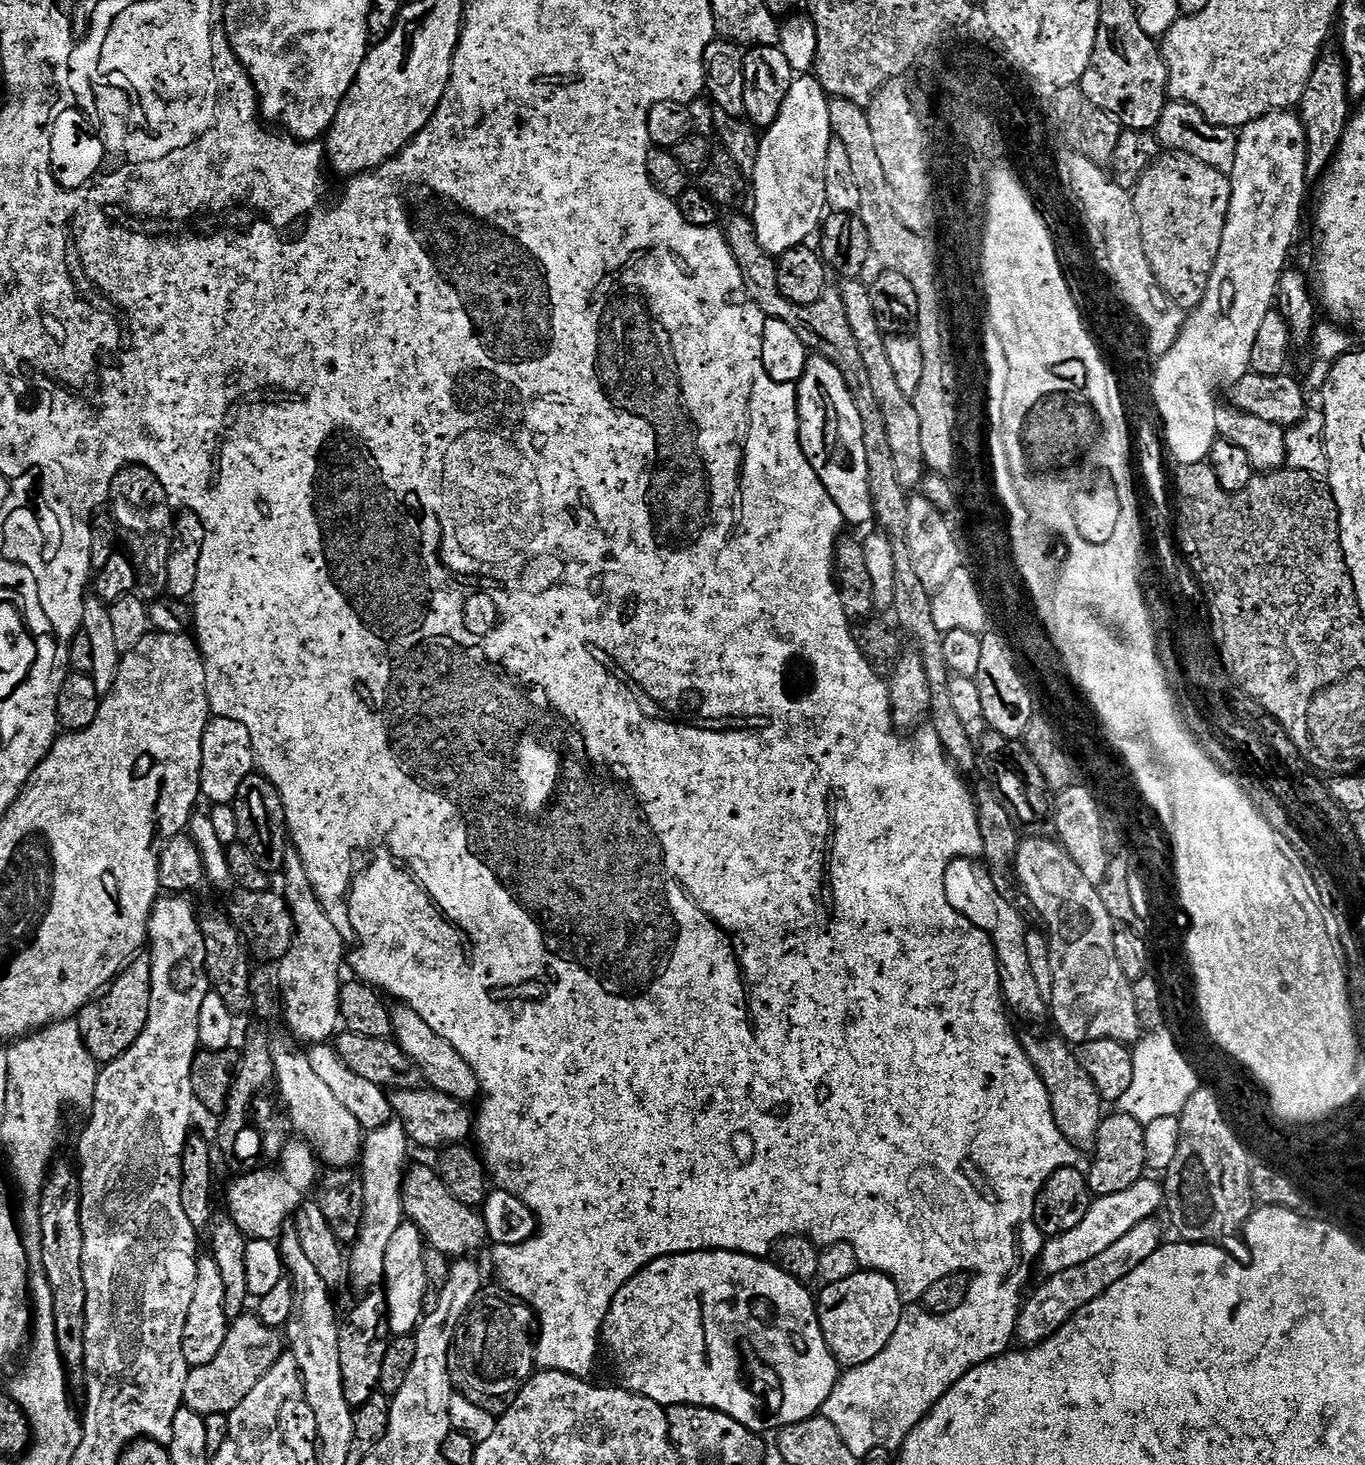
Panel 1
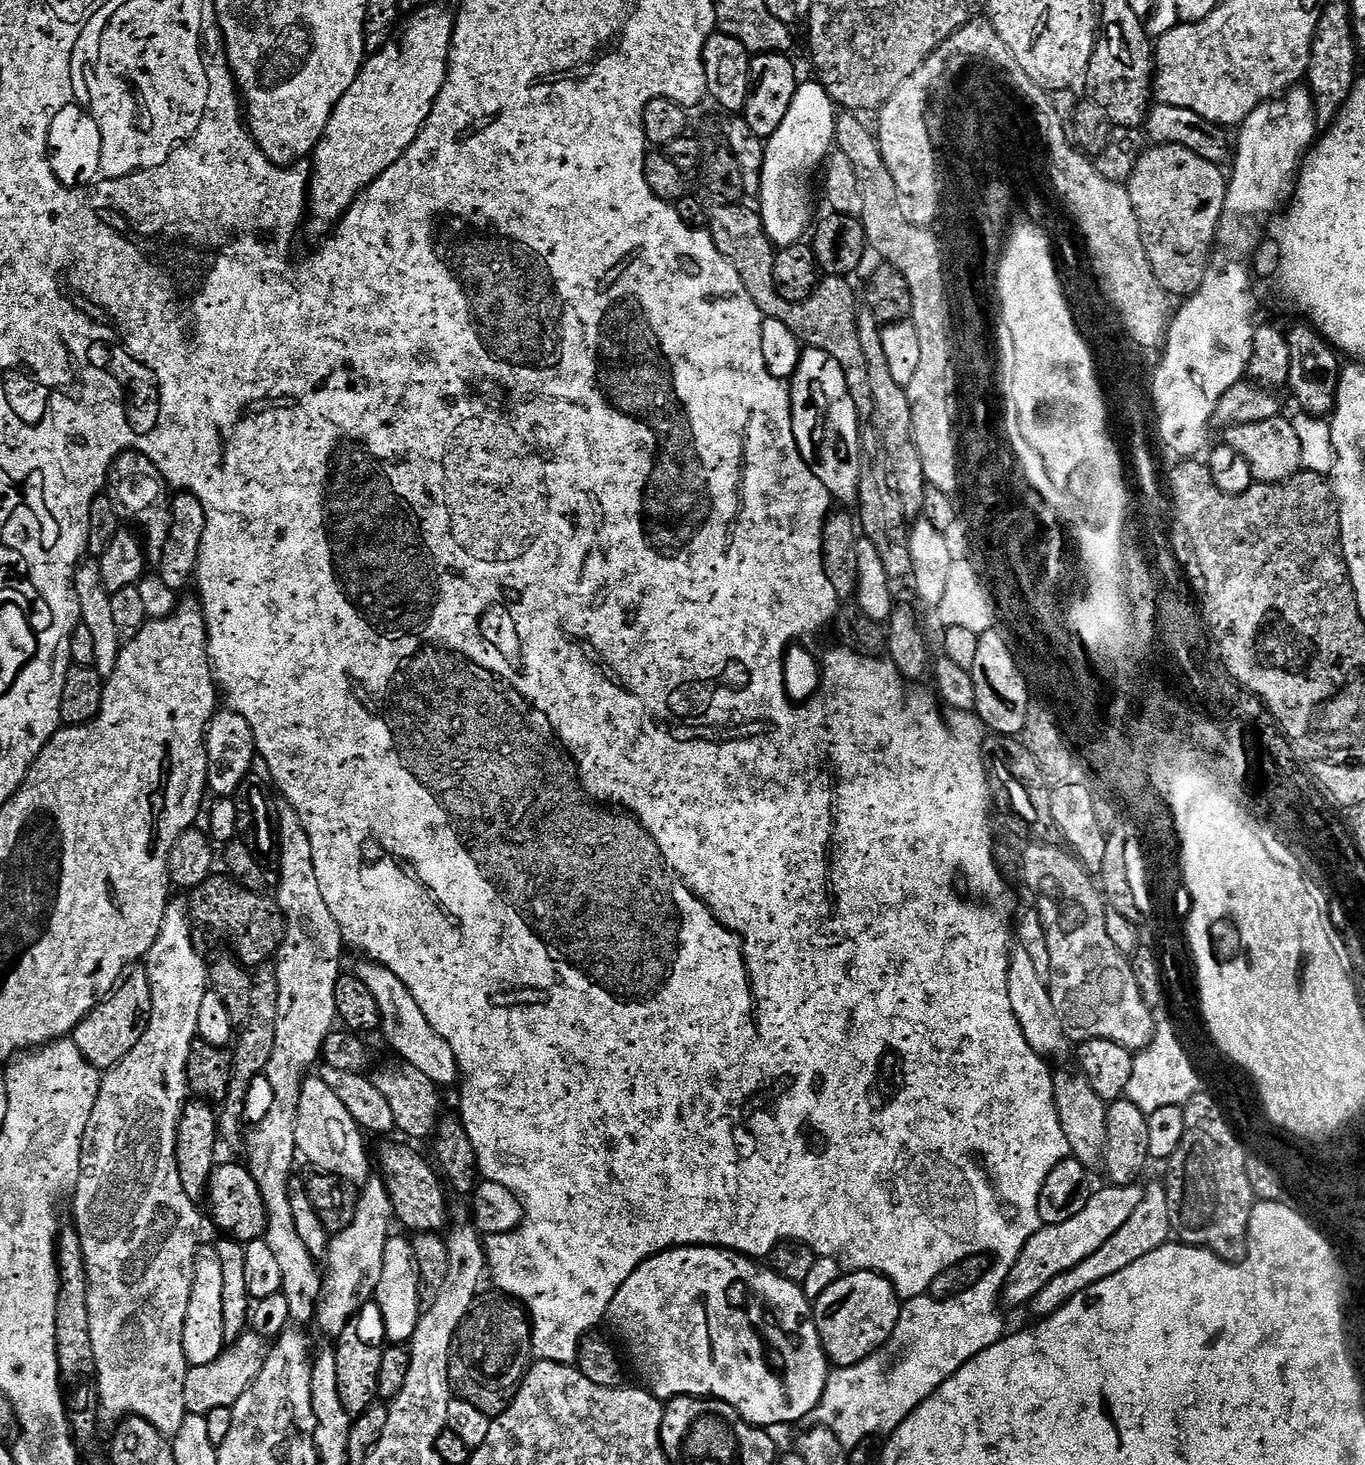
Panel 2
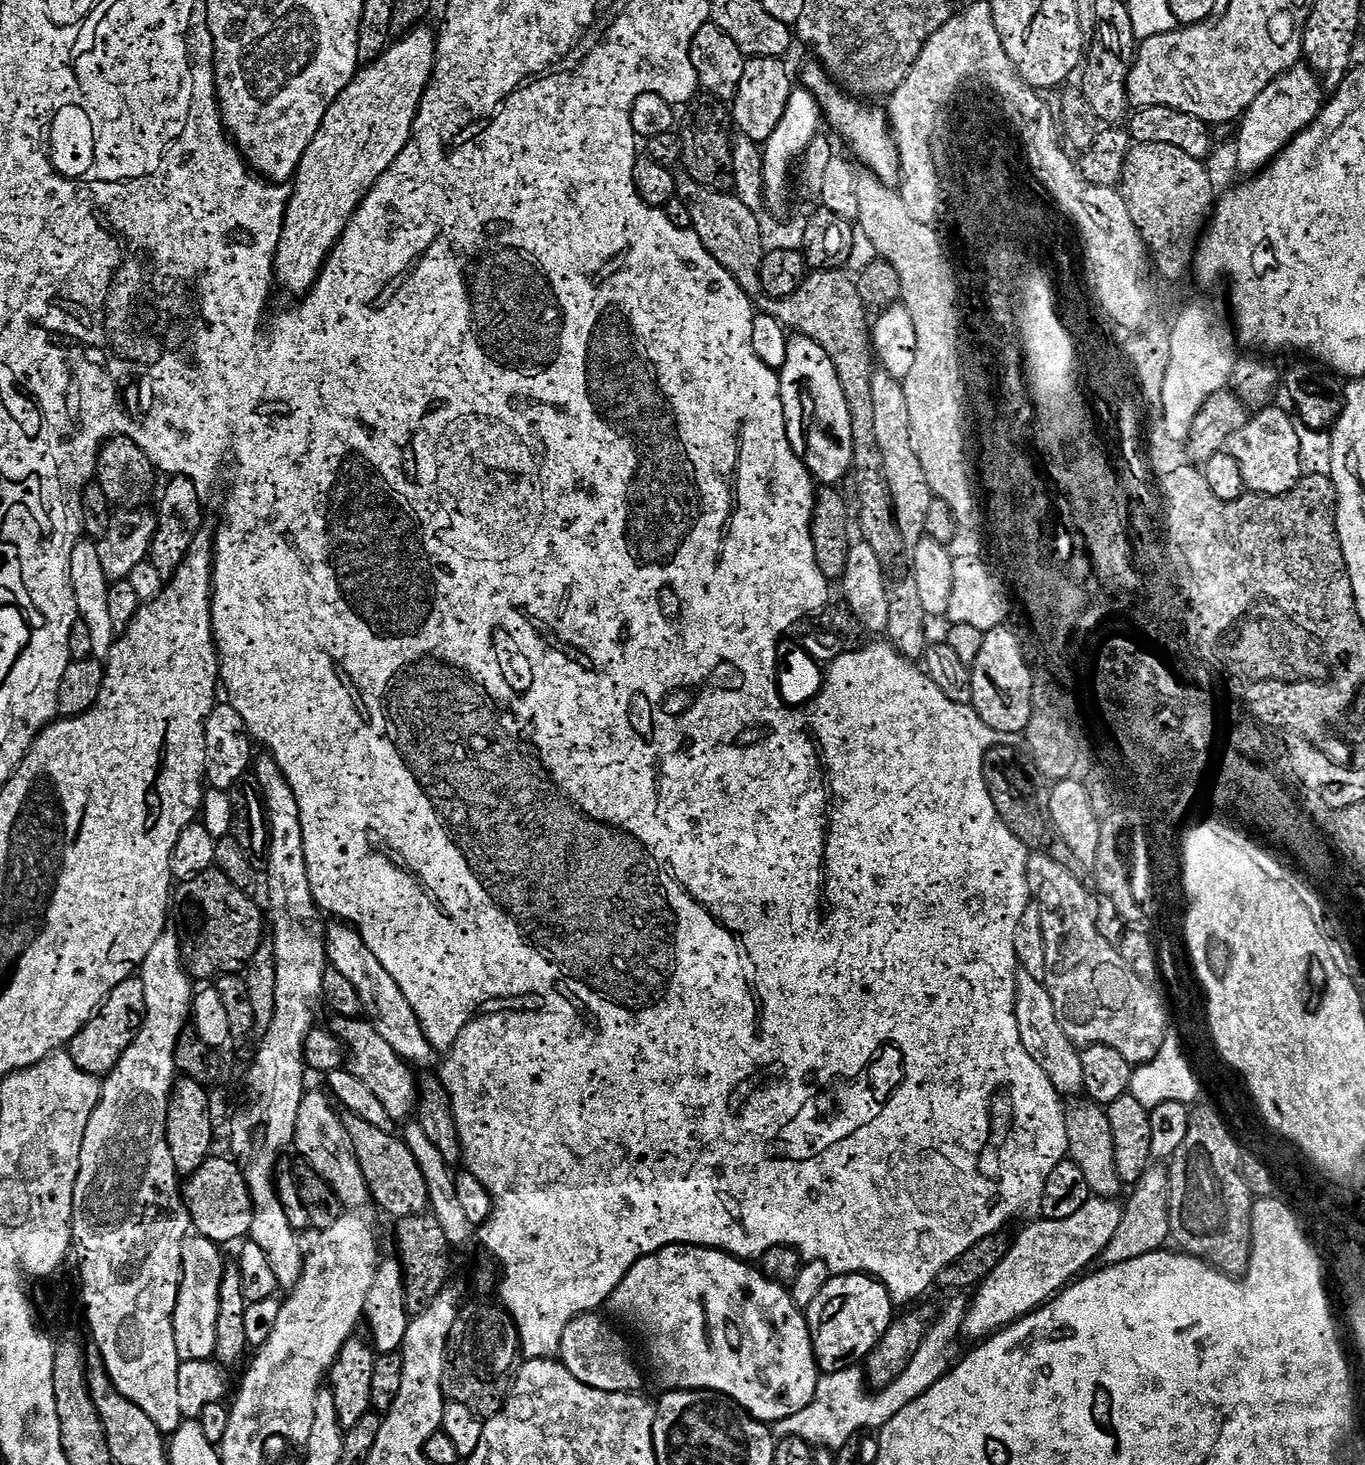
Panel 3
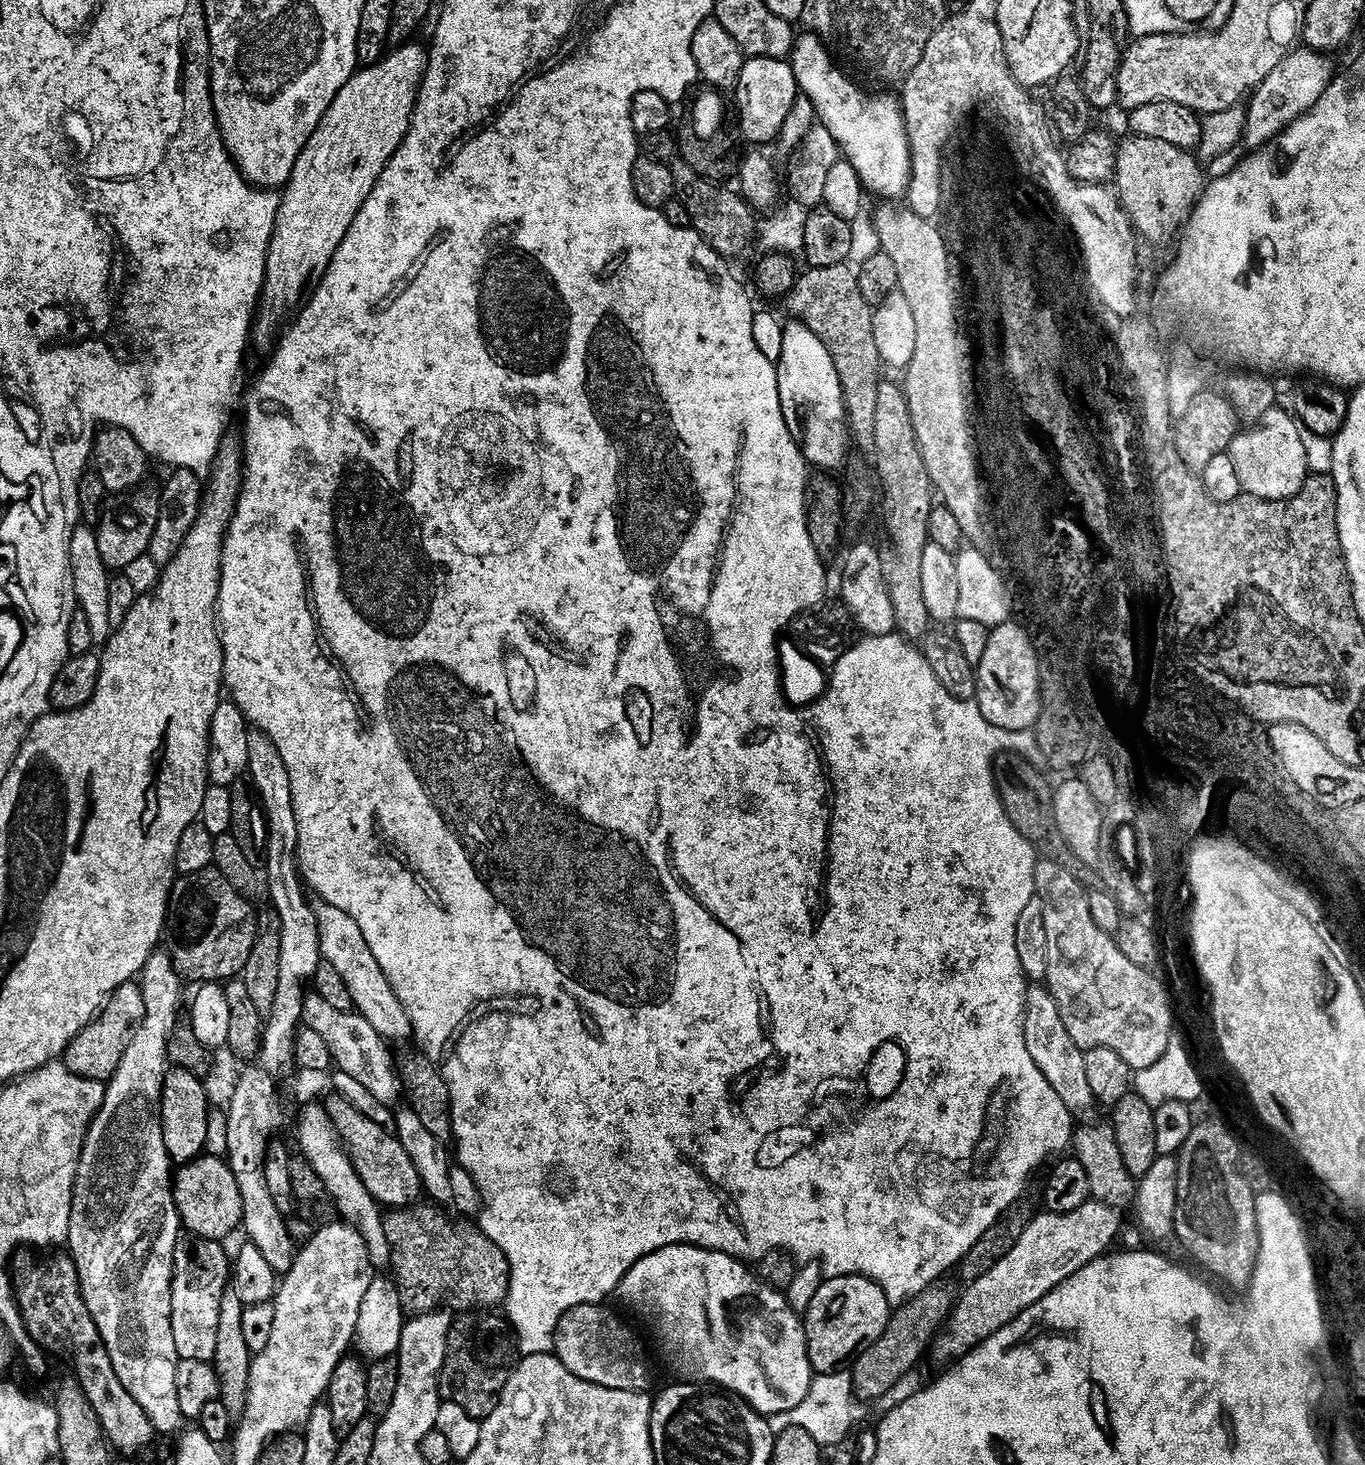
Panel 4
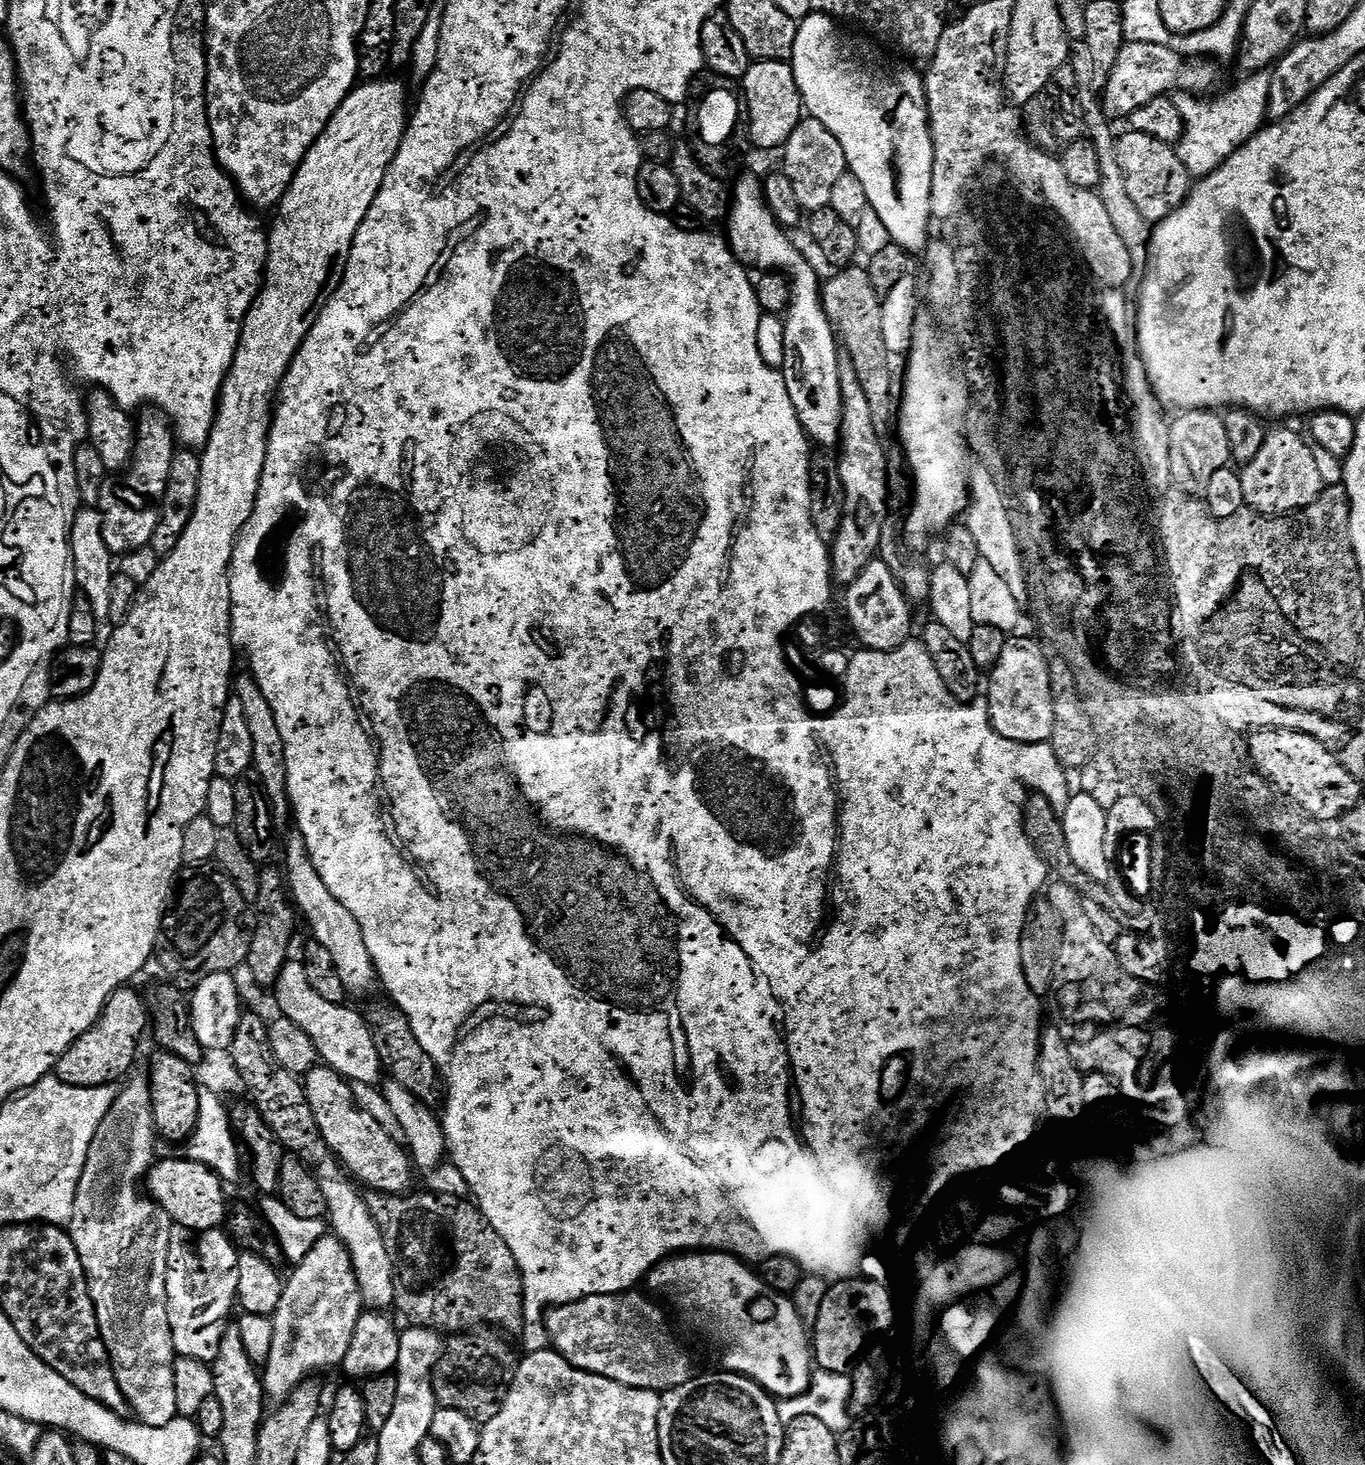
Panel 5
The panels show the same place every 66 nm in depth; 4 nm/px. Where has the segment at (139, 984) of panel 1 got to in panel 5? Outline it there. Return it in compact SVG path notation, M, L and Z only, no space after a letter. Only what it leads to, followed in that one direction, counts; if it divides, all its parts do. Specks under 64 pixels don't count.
M132 986L120 988L110 994L94 1026L90 1026L90 1030L86 1030L86 1034L79 1036L66 1050L66 1054L62 1054L54 1069L54 1075L62 1082L83 1088L115 1085L119 1076L127 1077L133 1071L132 1063L136 1060L140 1039L149 1028L150 1008L145 997L143 1000Z

